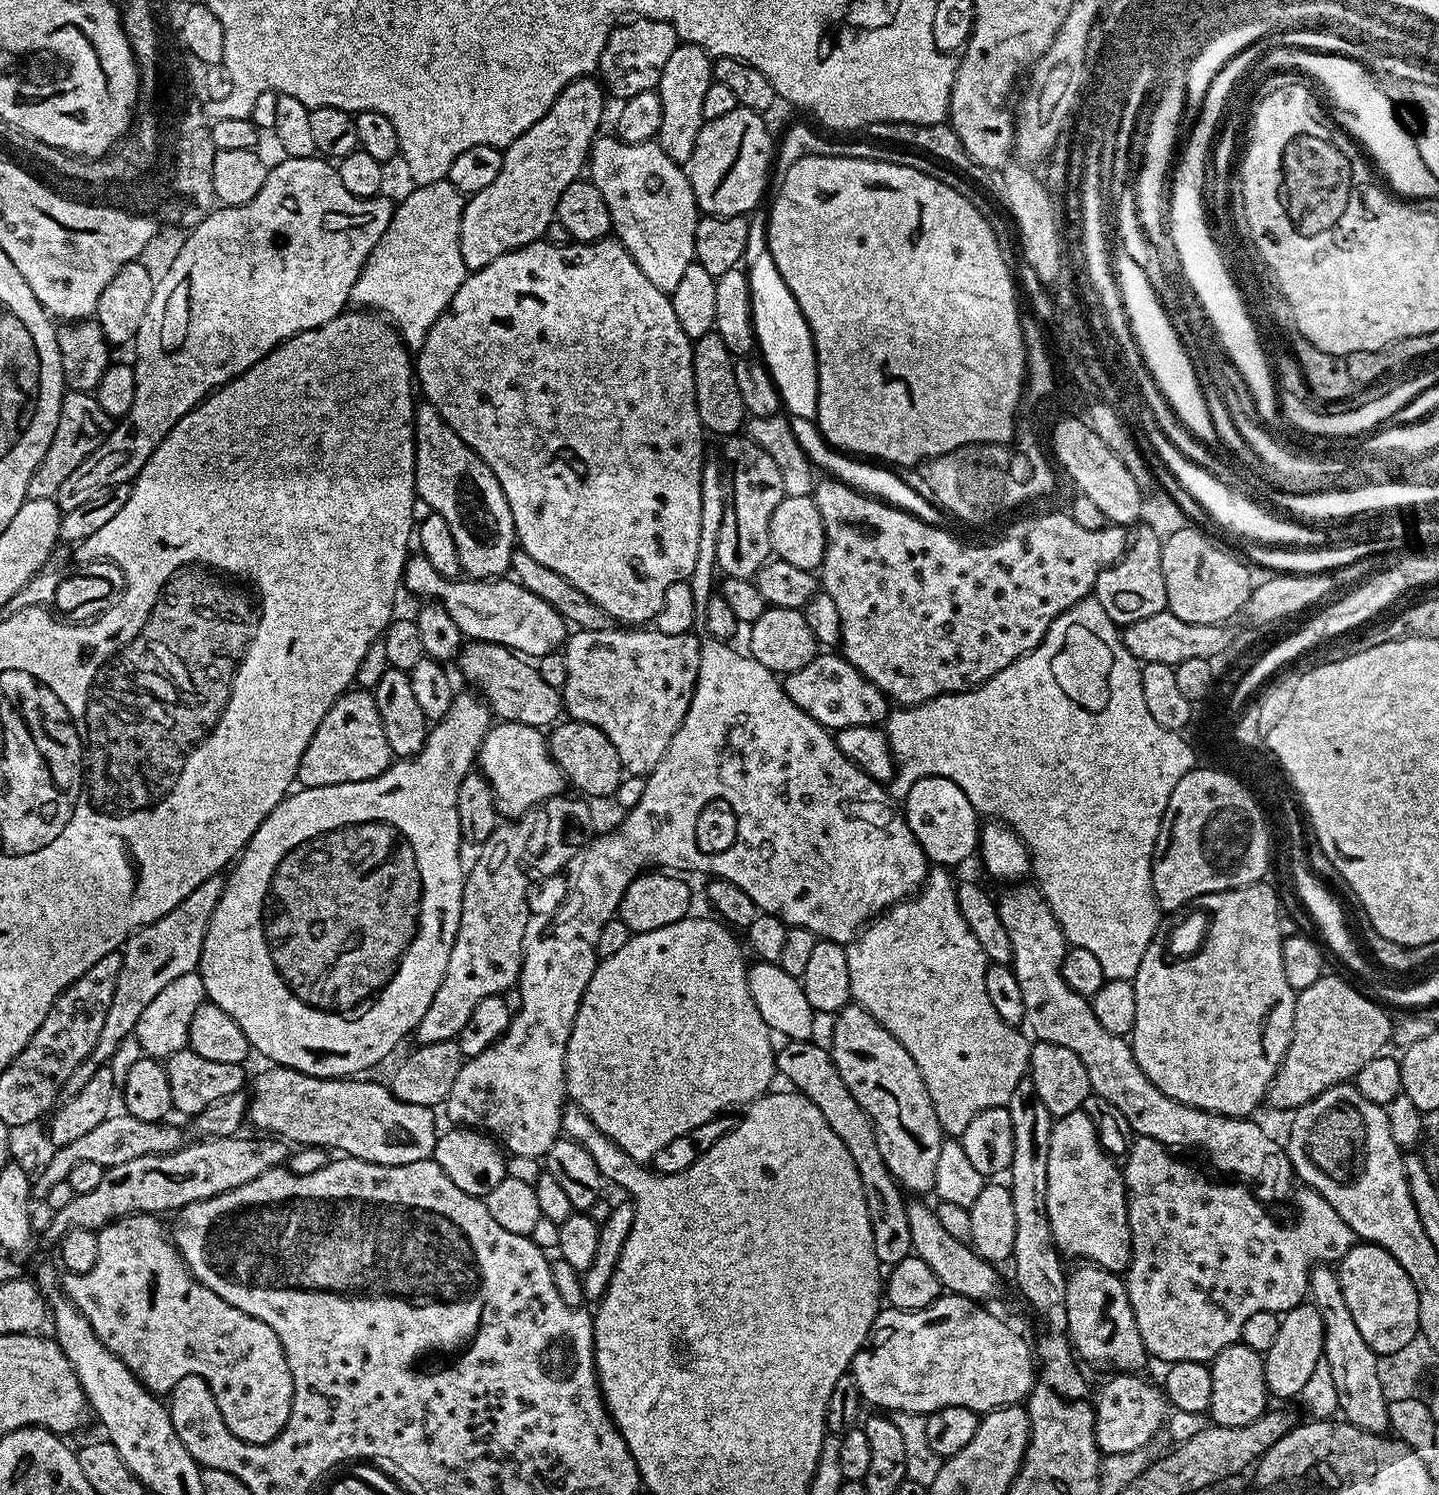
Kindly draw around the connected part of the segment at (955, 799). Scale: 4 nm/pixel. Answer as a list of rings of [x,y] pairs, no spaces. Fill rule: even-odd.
[[[927,776],[914,782],[910,794],[902,801],[902,811],[914,838],[933,865],[964,864],[977,855],[982,827],[978,813],[974,806],[970,806],[970,798],[966,798],[960,787],[945,776]]]

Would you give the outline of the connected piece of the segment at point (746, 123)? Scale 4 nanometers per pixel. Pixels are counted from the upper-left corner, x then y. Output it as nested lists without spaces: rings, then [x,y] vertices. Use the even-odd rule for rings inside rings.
[[[737,106],[722,118],[705,120],[698,130],[698,142],[686,165],[696,207],[710,216],[744,216],[764,196],[774,164],[774,142],[764,125],[765,117]]]

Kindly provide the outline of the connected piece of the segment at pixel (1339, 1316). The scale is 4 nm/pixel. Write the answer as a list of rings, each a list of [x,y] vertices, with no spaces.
[[[1317,1263],[1308,1275],[1307,1295],[1322,1314],[1324,1323],[1323,1363],[1330,1366],[1330,1378],[1336,1391],[1336,1406],[1345,1421],[1367,1432],[1381,1434],[1389,1431],[1388,1400],[1383,1396],[1381,1380],[1378,1378],[1378,1356],[1370,1346],[1366,1346],[1358,1326],[1346,1306],[1346,1298],[1340,1289],[1340,1277],[1335,1267],[1327,1263]]]

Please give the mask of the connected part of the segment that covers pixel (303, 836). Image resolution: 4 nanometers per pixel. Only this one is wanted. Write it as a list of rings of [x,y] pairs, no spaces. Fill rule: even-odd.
[[[457,691],[453,695],[451,710],[429,727],[426,742],[416,756],[397,759],[373,780],[321,788],[301,787],[300,792],[293,791],[285,796],[273,807],[262,826],[254,830],[234,867],[227,873],[222,898],[218,898],[204,935],[198,971],[207,999],[226,1010],[226,1014],[242,1026],[242,1034],[246,1034],[249,1045],[255,1051],[257,1048],[273,1065],[293,1068],[308,1076],[352,1078],[367,1073],[364,1072],[367,1068],[386,1059],[403,1042],[407,1032],[408,1035],[415,1033],[420,1019],[426,1014],[446,974],[446,962],[450,962],[450,950],[460,925],[466,872],[463,867],[460,869],[462,837],[458,826],[458,782],[473,771],[484,735],[494,723],[487,703],[479,695],[468,692]]]

